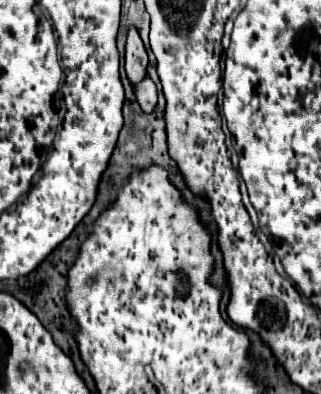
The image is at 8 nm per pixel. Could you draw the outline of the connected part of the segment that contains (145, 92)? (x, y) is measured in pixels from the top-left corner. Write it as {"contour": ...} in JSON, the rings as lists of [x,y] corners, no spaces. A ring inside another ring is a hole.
{"contour":[[[146,75],[146,77],[140,81],[140,85],[134,87],[134,93],[136,93],[136,101],[138,101],[138,105],[142,107],[142,111],[144,111],[144,113],[152,113],[154,107],[156,107],[156,97],[158,97],[154,81]]]}

